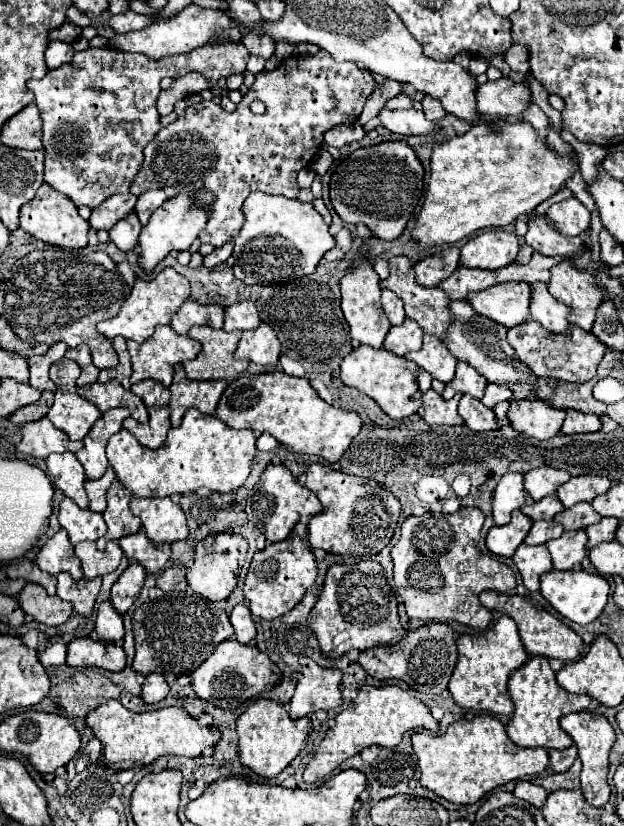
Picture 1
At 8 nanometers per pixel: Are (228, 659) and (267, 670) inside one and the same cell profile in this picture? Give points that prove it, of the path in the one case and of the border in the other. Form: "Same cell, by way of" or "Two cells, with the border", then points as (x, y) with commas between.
Same cell, by way of (248, 666)

